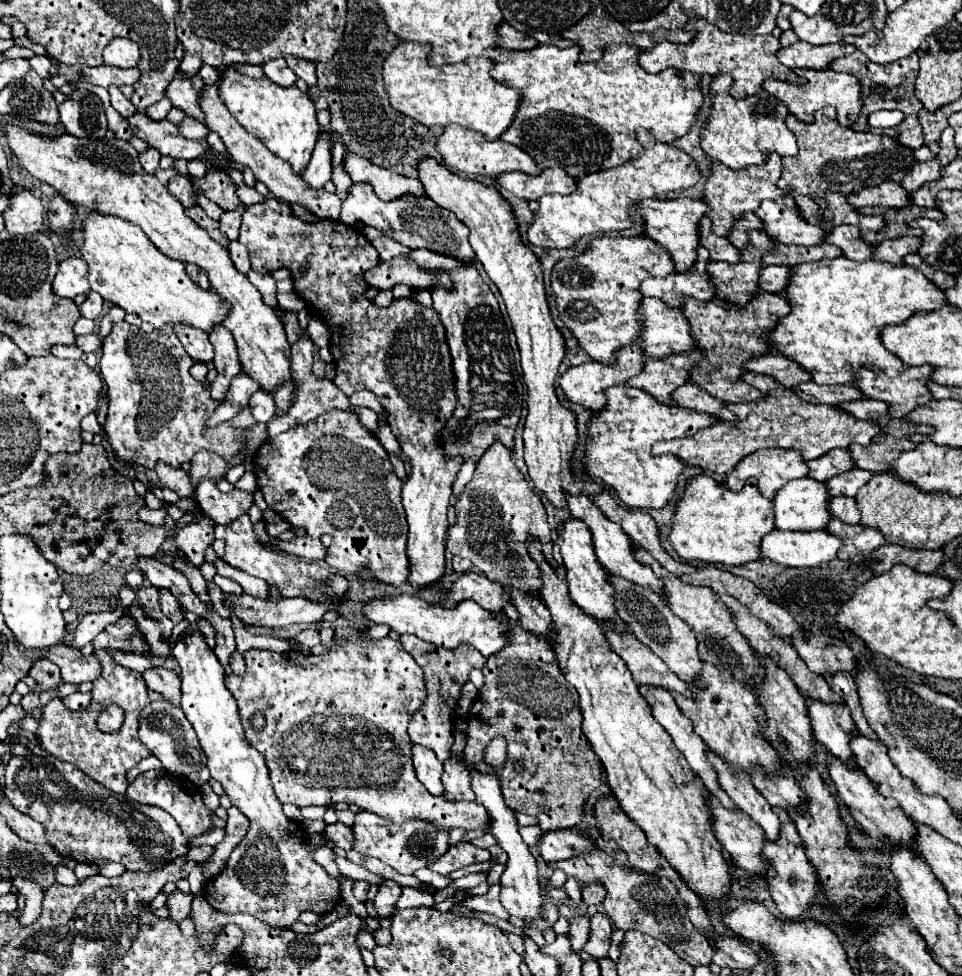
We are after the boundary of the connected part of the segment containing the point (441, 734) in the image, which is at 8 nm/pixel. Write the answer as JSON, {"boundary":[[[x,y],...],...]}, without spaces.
{"boundary":[[[400,636],[400,642],[410,652],[410,656],[418,662],[418,666],[424,670],[424,684],[426,684],[426,698],[418,712],[412,714],[408,734],[412,742],[424,744],[426,748],[434,750],[436,756],[444,762],[448,758],[448,748],[452,746],[452,722],[450,716],[456,708],[456,700],[460,696],[462,684],[468,680],[468,672],[472,668],[482,668],[486,658],[480,656],[476,648],[440,648],[434,644],[428,644],[416,636]]]}

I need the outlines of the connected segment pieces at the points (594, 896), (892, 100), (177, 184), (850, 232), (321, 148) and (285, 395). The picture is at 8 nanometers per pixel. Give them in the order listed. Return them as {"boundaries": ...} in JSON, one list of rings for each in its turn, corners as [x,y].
{"boundaries":[[[[596,882],[588,884],[586,888],[582,888],[582,898],[584,898],[584,902],[586,902],[588,906],[600,904],[600,902],[604,900],[604,896],[606,896],[606,888],[602,888],[602,886],[596,884]]],[[[860,50],[852,52],[850,56],[844,56],[840,60],[834,60],[830,64],[832,70],[838,72],[848,72],[854,74],[860,84],[862,84],[862,92],[864,92],[864,112],[860,114],[860,120],[856,120],[856,124],[852,126],[854,130],[860,132],[868,132],[870,124],[868,124],[868,116],[876,110],[900,110],[904,114],[904,120],[896,126],[896,128],[886,128],[882,130],[882,134],[892,136],[894,140],[898,140],[900,144],[904,142],[906,146],[910,146],[912,150],[918,150],[924,144],[924,132],[918,120],[918,112],[924,108],[922,102],[914,96],[914,80],[918,76],[918,56],[906,56],[904,60],[896,60],[896,64],[874,64],[868,60],[868,56],[864,56]]],[[[176,176],[176,178],[172,178],[172,180],[168,182],[168,188],[172,190],[172,194],[176,194],[176,196],[180,198],[180,202],[182,202],[184,208],[196,204],[196,200],[194,200],[194,190],[192,190],[192,182],[190,182],[186,176]]],[[[850,224],[832,228],[832,234],[828,236],[828,242],[830,244],[834,242],[838,248],[842,248],[844,256],[852,258],[852,260],[866,260],[866,258],[874,256],[874,246],[868,244],[866,240],[862,240],[860,232]]],[[[320,140],[320,144],[316,144],[316,152],[312,152],[312,160],[310,160],[306,172],[302,174],[304,182],[308,184],[308,188],[320,190],[330,180],[330,174],[332,174],[330,158],[332,158],[330,142],[328,140]]],[[[286,380],[286,384],[280,384],[272,392],[268,392],[274,398],[274,404],[276,404],[276,416],[284,416],[290,410],[294,388],[296,388],[294,382],[292,380]]]]}

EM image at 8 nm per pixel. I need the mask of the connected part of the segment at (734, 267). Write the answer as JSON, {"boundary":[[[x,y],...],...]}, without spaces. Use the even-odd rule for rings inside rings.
{"boundary":[[[762,230],[752,232],[752,248],[744,248],[744,260],[740,264],[710,262],[708,274],[712,274],[718,284],[718,298],[730,304],[746,306],[758,292],[760,270],[764,268],[762,258],[774,250],[776,242]]]}

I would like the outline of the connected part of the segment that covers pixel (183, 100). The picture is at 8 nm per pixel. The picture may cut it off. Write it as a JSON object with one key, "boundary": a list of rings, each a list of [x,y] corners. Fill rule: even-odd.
{"boundary":[[[176,72],[172,82],[166,88],[166,98],[172,102],[172,106],[178,106],[188,116],[194,116],[200,122],[204,122],[204,114],[202,114],[202,110],[198,106],[198,96],[200,96],[202,86],[204,86],[204,82],[202,82],[200,74],[188,78],[188,76]]]}

